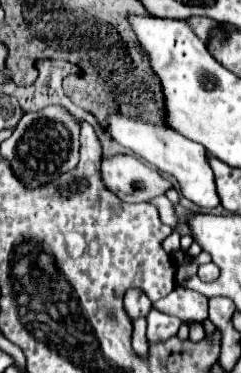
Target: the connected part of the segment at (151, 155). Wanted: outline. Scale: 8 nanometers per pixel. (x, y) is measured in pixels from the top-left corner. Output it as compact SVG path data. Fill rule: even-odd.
M109 113L107 117L107 133L123 147L131 149L133 153L137 153L141 159L145 159L147 163L151 163L153 167L157 167L159 171L165 171L169 175L173 175L179 185L181 185L181 193L193 201L195 205L203 207L203 209L213 209L219 205L219 197L217 197L217 189L215 189L215 179L213 179L213 171L207 163L207 151L203 145L197 145L195 141L183 137L181 133L163 127L163 125L153 125L151 121L141 121L141 119L131 119L125 117L121 113Z

